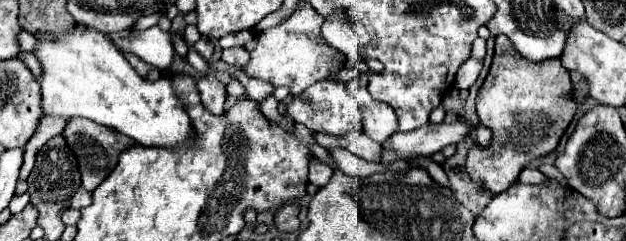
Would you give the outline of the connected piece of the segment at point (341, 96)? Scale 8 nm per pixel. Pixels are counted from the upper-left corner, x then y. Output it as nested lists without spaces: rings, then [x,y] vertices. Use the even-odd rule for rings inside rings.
[[[323,79],[315,85],[311,85],[309,89],[305,89],[301,95],[293,97],[293,101],[287,105],[287,115],[311,131],[329,133],[335,137],[347,137],[353,131],[361,131],[359,107],[351,101],[347,87],[343,83],[337,83],[331,79]]]

